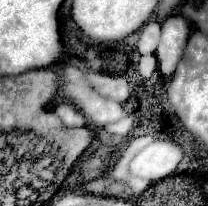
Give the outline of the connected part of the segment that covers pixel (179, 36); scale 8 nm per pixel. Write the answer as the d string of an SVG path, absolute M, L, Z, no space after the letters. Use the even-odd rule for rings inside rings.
M172 16L162 24L162 38L156 56L164 78L170 78L174 74L176 64L182 58L184 48L188 44L188 36L190 36L190 24L182 16Z

